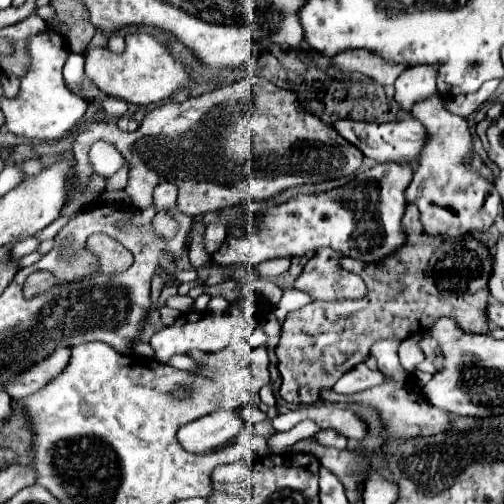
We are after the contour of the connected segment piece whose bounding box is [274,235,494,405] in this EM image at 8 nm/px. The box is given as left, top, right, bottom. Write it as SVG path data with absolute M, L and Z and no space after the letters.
M446 235L442 243L438 243L434 249L424 243L406 245L402 247L392 259L384 259L384 263L374 265L362 265L354 259L342 259L342 269L358 273L366 287L368 295L360 301L314 301L300 309L294 309L286 315L286 321L282 325L282 337L276 345L276 357L278 357L278 371L282 375L282 387L280 395L288 403L316 403L316 391L320 387L332 387L344 373L354 369L358 363L362 363L368 353L370 345L378 339L406 339L412 333L418 333L426 327L428 315L464 315L464 329L472 333L490 333L492 327L488 325L486 307L488 307L488 277L492 275L494 259L486 247L486 243L478 241L472 235L462 237L450 237Z

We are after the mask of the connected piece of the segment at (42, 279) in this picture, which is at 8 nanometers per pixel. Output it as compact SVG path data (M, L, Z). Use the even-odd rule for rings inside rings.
M36 271L32 275L28 275L28 279L24 281L24 297L30 299L42 291L46 291L52 285L52 273L50 271Z

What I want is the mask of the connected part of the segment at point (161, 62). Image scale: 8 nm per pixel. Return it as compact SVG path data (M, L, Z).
M146 33L126 35L126 51L122 55L116 55L106 47L104 49L90 47L84 57L86 57L86 75L102 91L106 91L106 95L112 95L136 105L158 103L170 97L180 87L184 87L190 79L186 67L174 61L170 51L164 45L160 45L152 35L146 35Z

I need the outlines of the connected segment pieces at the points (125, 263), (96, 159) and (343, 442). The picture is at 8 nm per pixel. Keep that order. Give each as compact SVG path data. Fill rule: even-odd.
M90 235L86 241L86 249L94 251L94 255L102 261L102 269L108 269L108 273L116 273L116 269L120 267L126 269L132 263L132 253L106 235ZM106 263L110 263L110 267Z
M98 141L90 149L90 163L92 163L92 169L98 175L112 177L122 167L124 159L122 159L122 155L118 153L118 149L112 143Z
M320 431L320 435L316 435L316 441L326 445L326 447L338 447L338 449L344 449L348 445L348 437L344 437L342 433L338 431Z

